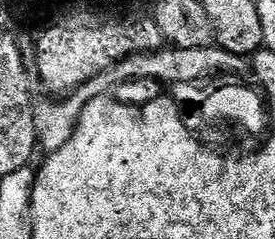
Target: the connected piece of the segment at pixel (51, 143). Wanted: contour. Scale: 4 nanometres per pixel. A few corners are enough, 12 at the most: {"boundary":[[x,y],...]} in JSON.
{"boundary":[[219,46],[133,54],[63,98],[35,105],[36,139],[62,150],[90,97],[123,80],[192,84],[249,75]]}

